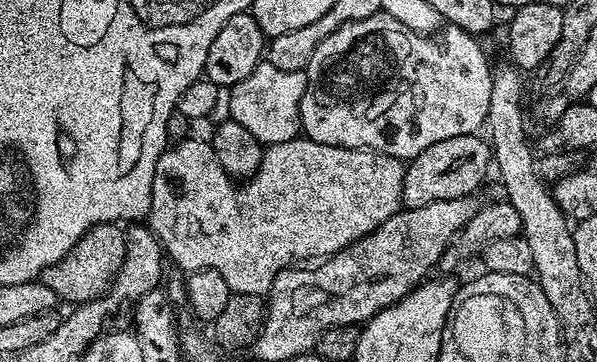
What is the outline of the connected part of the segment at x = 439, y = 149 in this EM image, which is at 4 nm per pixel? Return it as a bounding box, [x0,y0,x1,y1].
[402,134,494,209]

